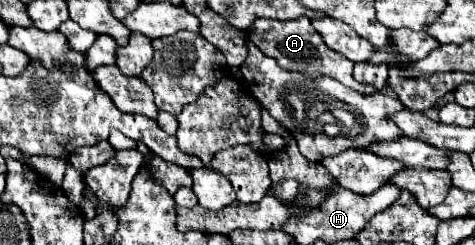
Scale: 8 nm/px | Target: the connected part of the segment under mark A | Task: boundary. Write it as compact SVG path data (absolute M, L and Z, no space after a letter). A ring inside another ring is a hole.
M301 16L298 20L264 20L264 18L260 18L258 22L254 22L248 28L248 38L264 54L276 58L282 68L286 68L290 72L292 70L300 72L304 78L328 76L328 78L334 78L334 80L342 82L344 86L348 86L352 90L358 90L358 94L376 94L378 92L378 90L374 90L374 86L366 86L364 82L354 80L354 76L352 76L352 66L354 64L346 56L330 50L322 42L322 36L316 34L309 18ZM298 20L302 20L302 22L298 22Z

